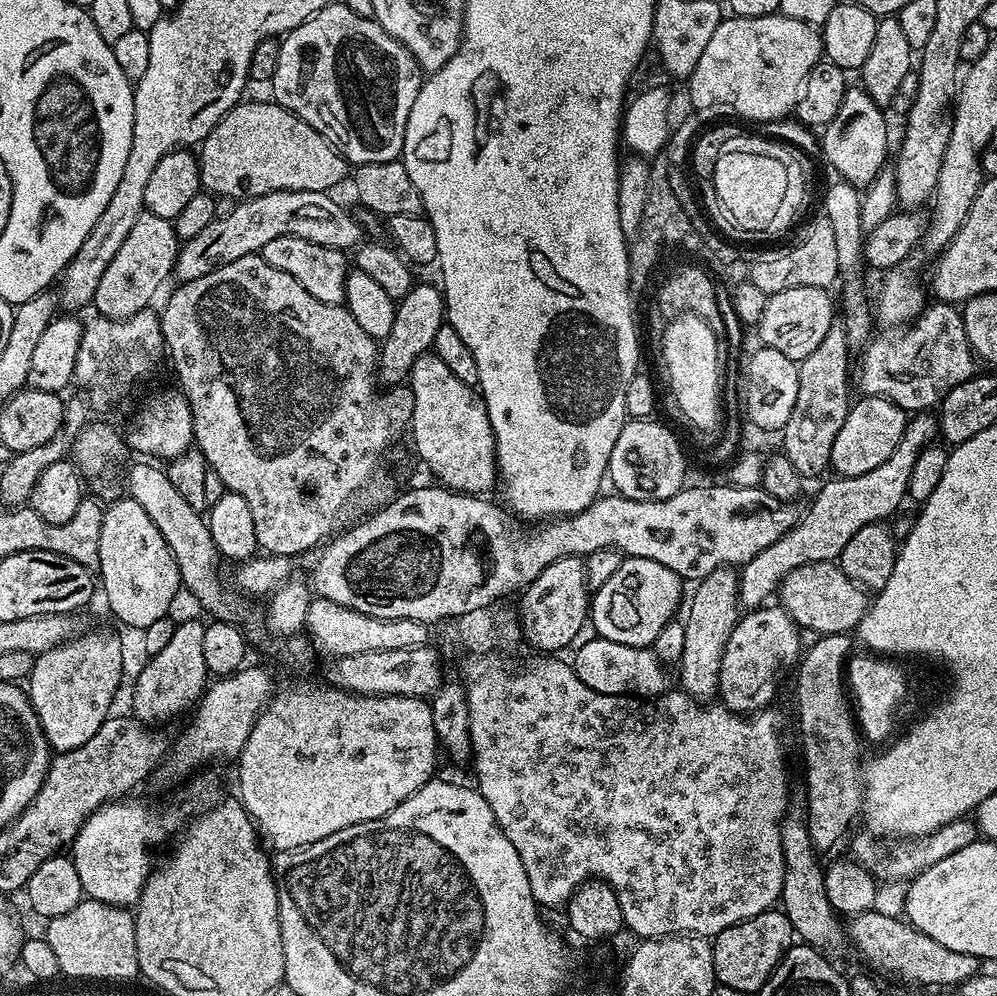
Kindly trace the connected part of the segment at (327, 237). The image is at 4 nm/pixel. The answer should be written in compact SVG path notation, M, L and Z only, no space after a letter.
M278 190L261 196L249 196L248 199L239 201L225 216L224 213L217 215L216 220L210 222L206 230L202 230L202 234L194 234L194 238L181 243L180 251L176 254L175 279L178 278L177 281L180 282L197 280L238 258L257 255L262 250L262 246L266 246L266 242L283 236L306 238L306 242L314 242L318 246L327 248L355 249L362 240L359 219L355 215L351 216L334 197L335 195L327 192L315 192L314 190Z

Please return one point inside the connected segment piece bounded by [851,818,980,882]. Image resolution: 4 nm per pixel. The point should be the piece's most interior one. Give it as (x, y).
(906, 858)

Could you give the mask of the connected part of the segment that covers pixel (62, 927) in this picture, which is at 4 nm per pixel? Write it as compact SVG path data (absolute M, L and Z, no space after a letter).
M82 898L78 906L74 906L74 910L66 910L66 914L51 917L47 924L48 945L58 957L58 966L65 977L73 976L76 980L132 980L136 975L141 975L136 941L136 917L127 907Z

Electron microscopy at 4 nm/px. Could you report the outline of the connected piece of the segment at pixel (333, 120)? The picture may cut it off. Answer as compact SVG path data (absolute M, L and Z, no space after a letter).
M329 2L322 10L318 10L306 22L302 22L294 31L287 33L280 40L280 49L278 50L278 70L274 70L270 81L272 87L271 99L275 103L282 105L286 110L293 112L298 118L302 118L322 138L326 138L335 146L340 155L348 161L349 165L359 166L366 162L390 162L397 159L404 150L404 135L406 134L406 122L410 118L410 106L414 106L414 98L418 98L418 90L422 83L422 69L413 56L400 45L371 15L359 16L352 8L347 8L344 4Z

